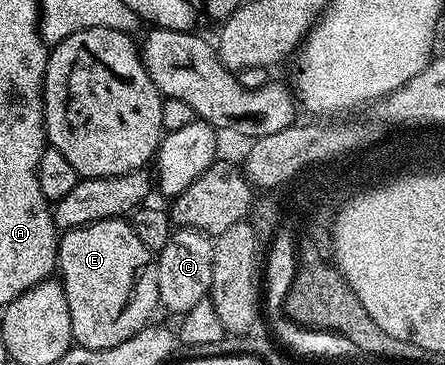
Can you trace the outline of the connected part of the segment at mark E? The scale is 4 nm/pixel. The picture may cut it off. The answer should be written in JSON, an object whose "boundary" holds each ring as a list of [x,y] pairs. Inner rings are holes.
{"boundary":[[[125,218],[101,219],[95,223],[85,223],[82,227],[71,227],[58,240],[57,274],[64,293],[68,297],[68,317],[72,317],[72,337],[74,343],[84,349],[112,349],[120,341],[128,341],[140,329],[151,322],[154,310],[159,310],[158,282],[156,269],[158,260],[136,237],[133,222]]]}

